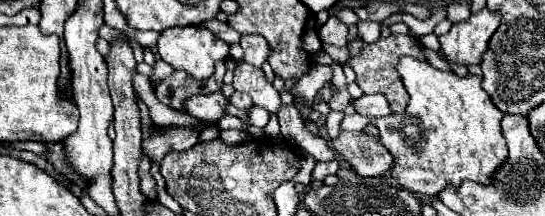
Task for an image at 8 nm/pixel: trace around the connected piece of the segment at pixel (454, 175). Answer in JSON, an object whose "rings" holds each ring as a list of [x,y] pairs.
{"rings":[[[402,56],[396,68],[410,96],[406,110],[388,118],[345,115],[340,130],[357,131],[374,124],[380,130],[380,142],[394,156],[390,176],[410,192],[436,196],[448,184],[458,186],[462,180],[488,182],[492,172],[506,160],[508,148],[500,132],[504,112],[482,90],[482,78],[476,74],[462,78],[412,56]]]}

